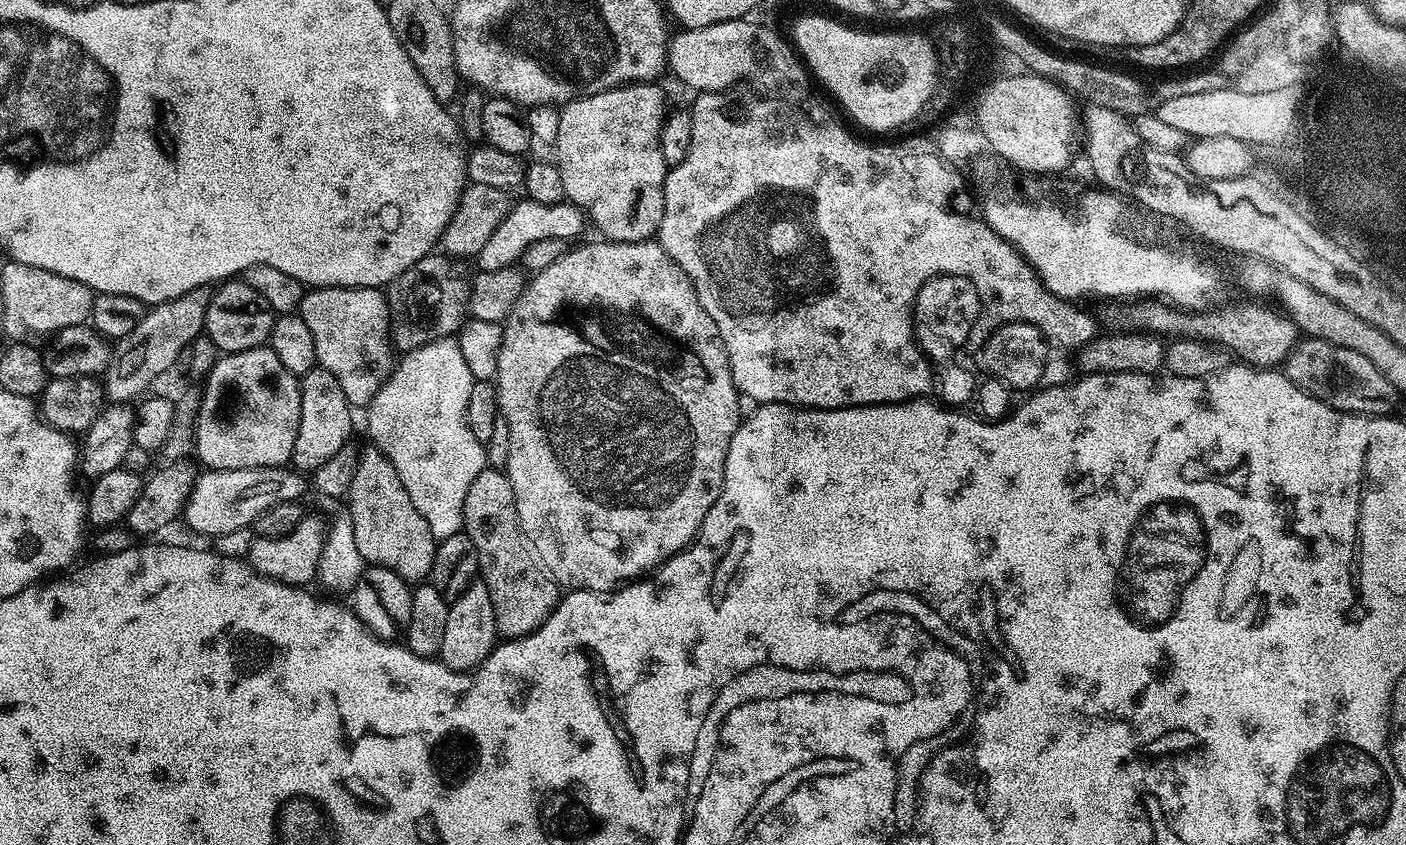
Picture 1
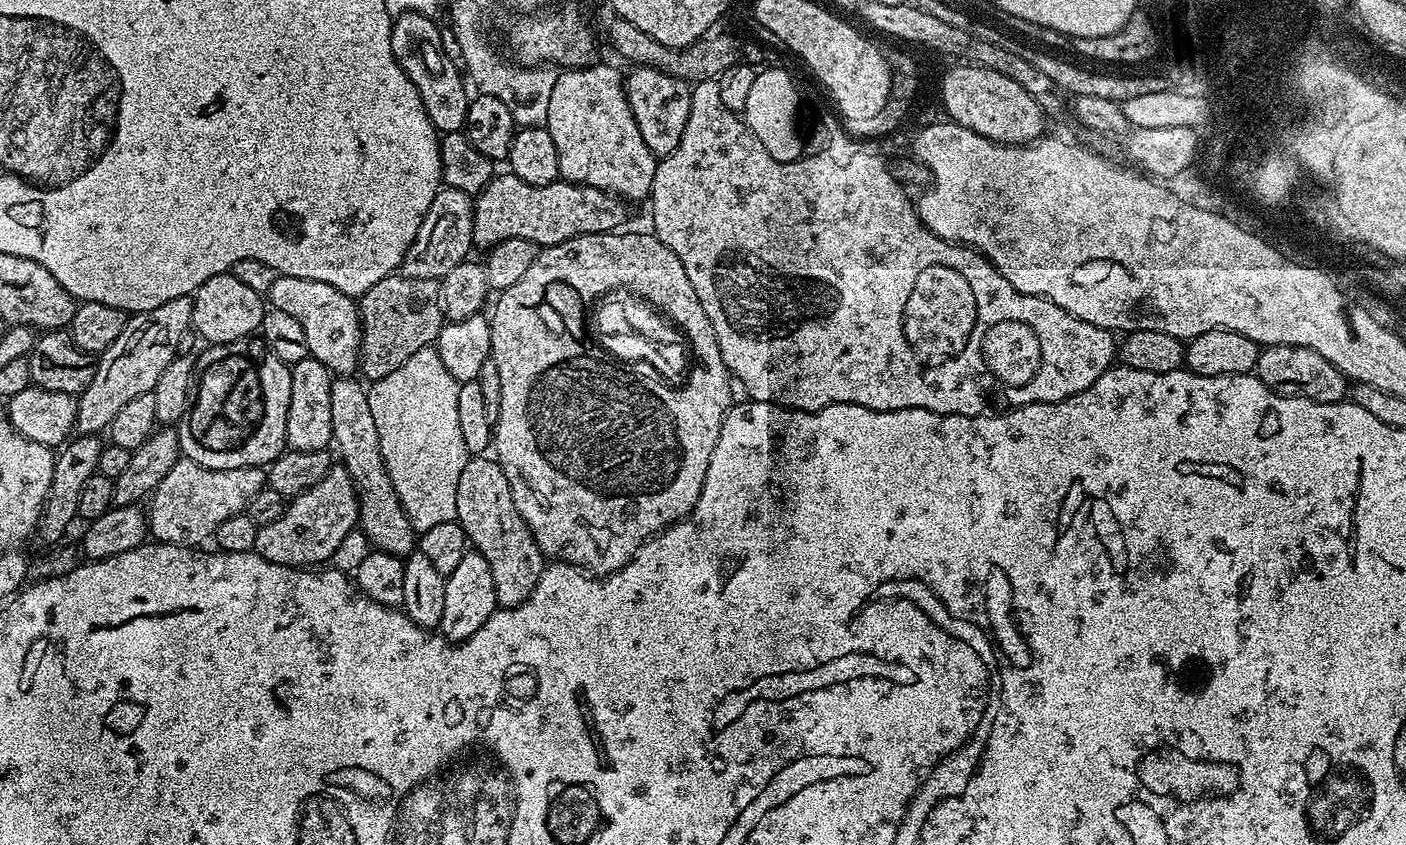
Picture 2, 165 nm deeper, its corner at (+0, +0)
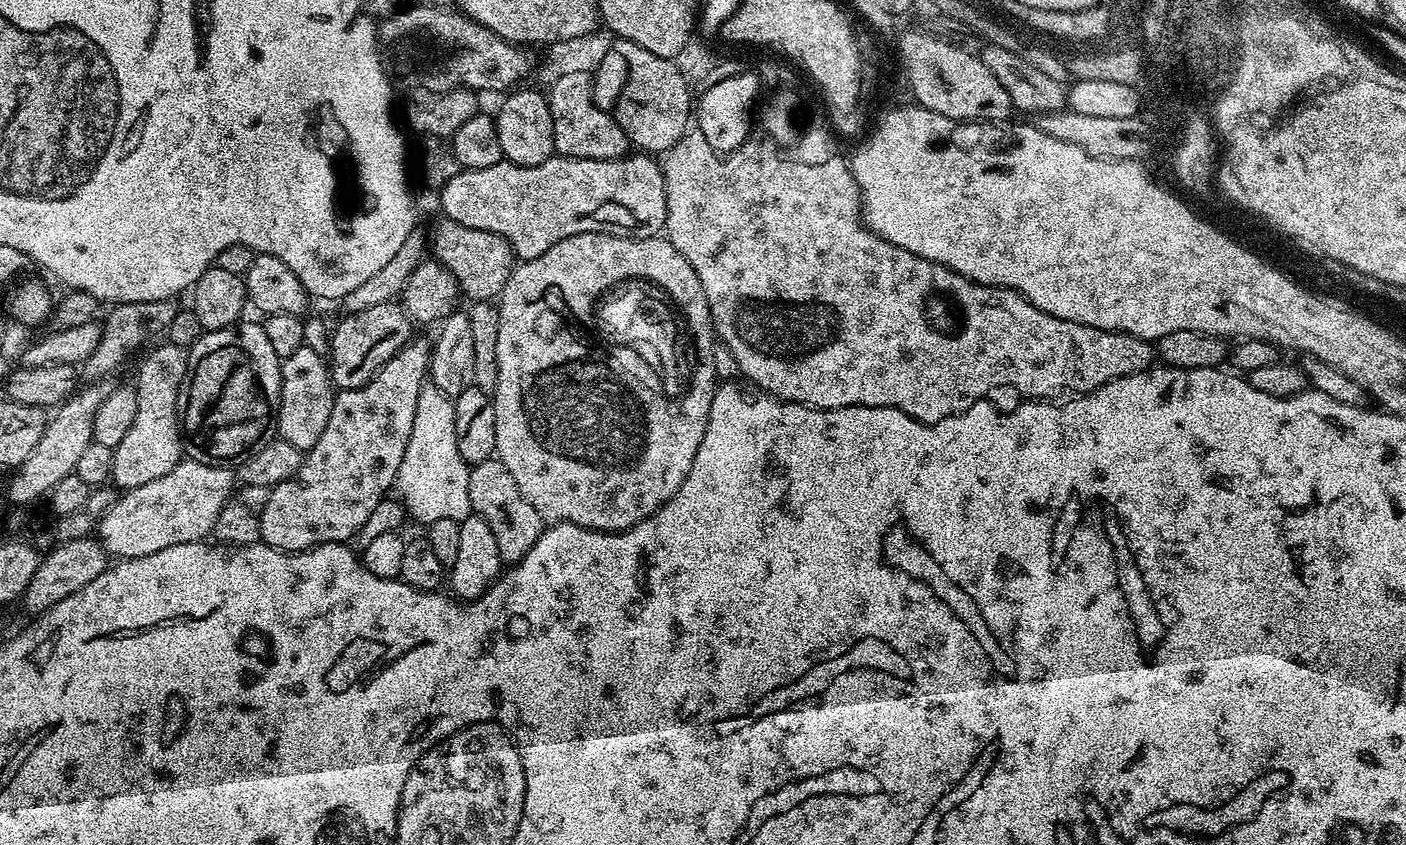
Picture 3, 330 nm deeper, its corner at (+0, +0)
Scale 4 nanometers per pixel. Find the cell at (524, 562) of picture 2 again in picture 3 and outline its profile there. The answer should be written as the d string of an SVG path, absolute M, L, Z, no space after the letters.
M492 457L486 462L473 465L468 473L468 493L473 513L490 526L494 534L494 542L498 542L498 554L505 565L518 563L538 542L538 538L546 527L546 521L540 517L538 510L522 498L522 490L518 490L518 482L514 482L504 463Z

